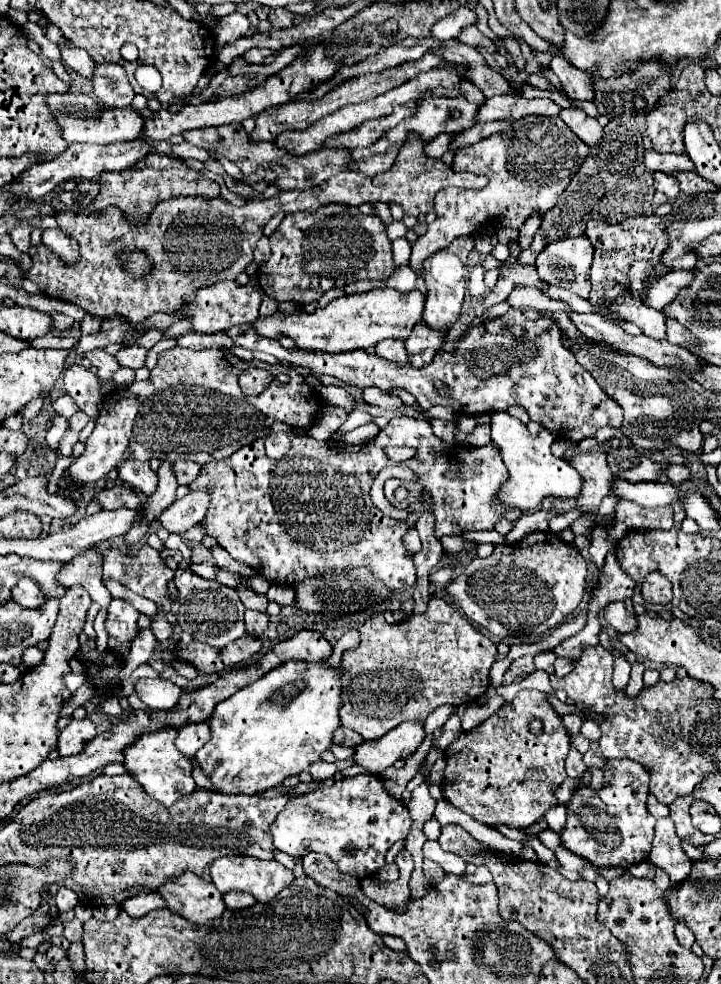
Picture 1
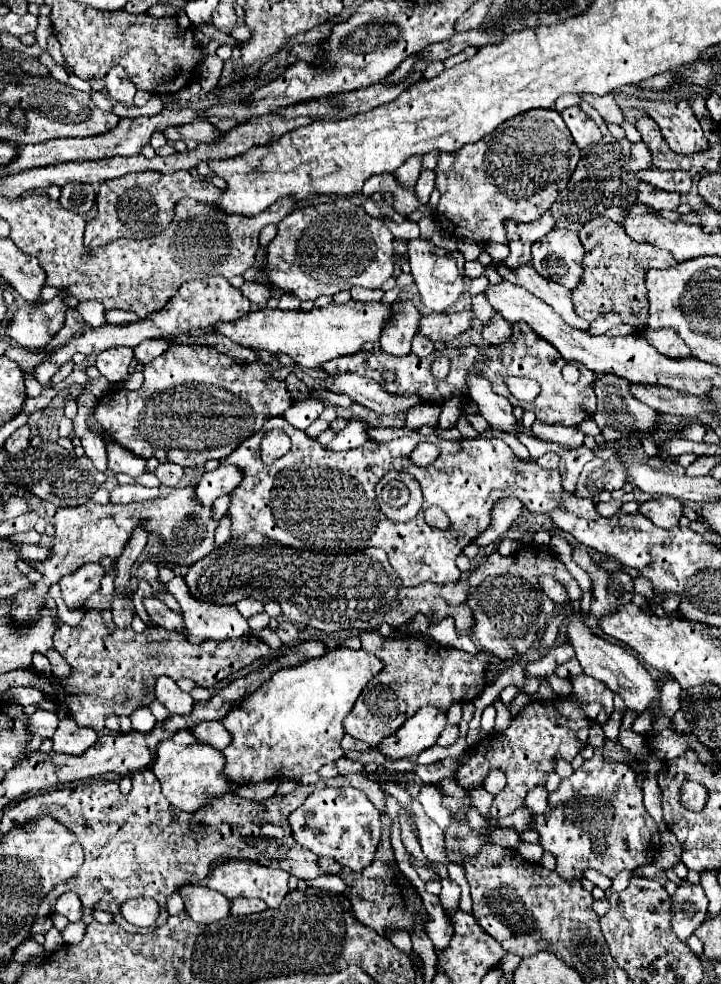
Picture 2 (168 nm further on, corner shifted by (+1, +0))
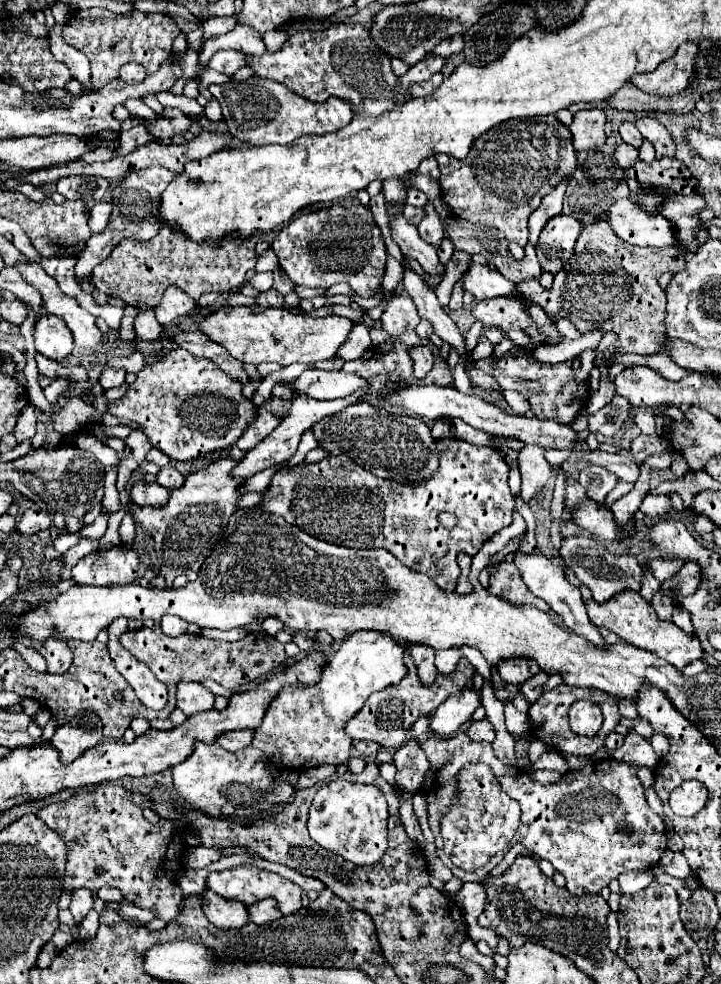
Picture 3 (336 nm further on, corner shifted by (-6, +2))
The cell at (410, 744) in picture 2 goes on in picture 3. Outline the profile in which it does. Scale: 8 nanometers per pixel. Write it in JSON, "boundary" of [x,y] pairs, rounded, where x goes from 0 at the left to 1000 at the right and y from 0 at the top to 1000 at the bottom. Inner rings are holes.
{"boundary":[[[639,700],[634,706],[617,710],[598,729],[598,745],[609,749],[628,747],[642,735],[653,733],[653,727],[667,716],[667,704],[659,700]]]}

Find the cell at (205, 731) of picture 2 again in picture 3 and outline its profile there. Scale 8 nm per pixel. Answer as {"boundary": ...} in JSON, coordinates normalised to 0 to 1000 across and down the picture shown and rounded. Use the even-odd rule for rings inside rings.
{"boundary":[[[334,741],[334,743],[323,743],[323,745],[312,745],[301,751],[301,755],[307,759],[312,759],[315,763],[334,763],[340,759],[345,759],[351,753],[351,743],[345,741]]]}

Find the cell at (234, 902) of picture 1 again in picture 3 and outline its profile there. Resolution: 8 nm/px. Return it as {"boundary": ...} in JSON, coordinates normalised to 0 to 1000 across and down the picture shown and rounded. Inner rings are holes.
{"boundary":[[[365,914],[359,918],[345,920],[343,924],[345,924],[345,934],[356,940],[370,940],[390,932],[390,926],[384,924],[384,916],[379,914]]]}

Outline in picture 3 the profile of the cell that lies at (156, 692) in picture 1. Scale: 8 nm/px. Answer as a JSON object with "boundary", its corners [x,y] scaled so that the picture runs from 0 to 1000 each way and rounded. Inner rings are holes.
{"boundary":[[[251,692],[245,698],[245,718],[262,729],[279,723],[295,721],[298,706],[279,694]]]}

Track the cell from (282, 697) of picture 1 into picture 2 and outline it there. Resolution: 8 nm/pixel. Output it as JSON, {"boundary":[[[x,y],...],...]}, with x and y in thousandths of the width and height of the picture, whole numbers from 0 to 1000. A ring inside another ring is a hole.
{"boundary":[[[460,660],[447,668],[427,670],[419,676],[411,678],[394,678],[383,682],[369,694],[363,694],[352,704],[336,710],[333,716],[322,718],[316,727],[308,731],[311,737],[316,737],[316,743],[322,747],[322,755],[308,761],[308,767],[313,771],[311,775],[311,788],[325,798],[350,798],[372,792],[416,792],[422,786],[436,786],[447,777],[466,773],[477,767],[472,753],[477,749],[474,733],[491,718],[491,712],[497,710],[502,698],[516,690],[519,684],[530,680],[530,672],[524,668],[497,660]]]}

